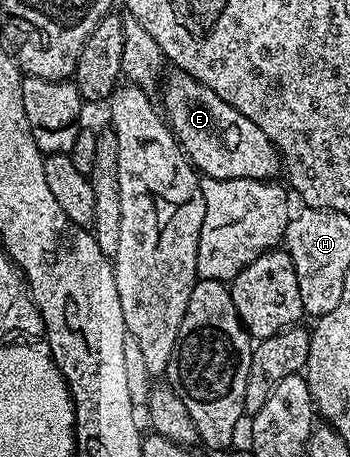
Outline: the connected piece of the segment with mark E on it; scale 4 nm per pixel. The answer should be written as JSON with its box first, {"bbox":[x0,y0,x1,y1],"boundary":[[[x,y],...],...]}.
{"bbox":[161,71,283,181],"boundary":[[[181,71],[167,72],[165,81],[161,105],[165,120],[186,158],[202,177],[269,181],[283,172],[282,158],[268,135],[264,135],[252,119],[244,119],[240,111],[224,103],[216,91],[204,87],[195,77]]]}

